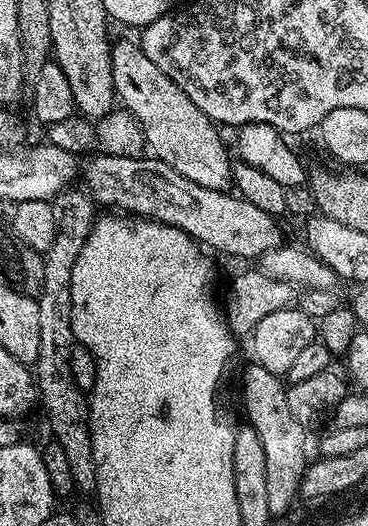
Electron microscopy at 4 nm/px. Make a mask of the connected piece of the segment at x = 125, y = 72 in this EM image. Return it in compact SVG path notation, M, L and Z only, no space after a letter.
M127 39L121 40L120 43L116 42L111 48L111 64L118 102L139 119L150 154L165 161L165 165L177 169L181 177L189 177L189 181L205 189L227 191L233 183L233 159L227 156L227 147L219 136L220 128L205 113L201 113L201 109L197 109L193 101L189 101L185 89L181 89L172 79L165 77L165 73L161 73L161 69L157 69L157 65L149 61L149 57L138 42L130 43Z

